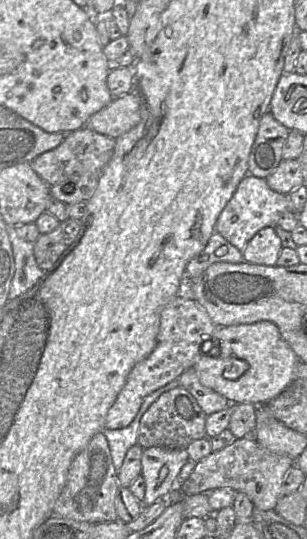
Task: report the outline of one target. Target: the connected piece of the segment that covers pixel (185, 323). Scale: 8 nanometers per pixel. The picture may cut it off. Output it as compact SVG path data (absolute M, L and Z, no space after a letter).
M186 293L177 295L166 304L160 314L157 345L153 352L137 363L129 373L124 387L106 415L105 427L115 430L129 426L147 395L193 368L204 353L216 353L216 329L219 327L222 326L216 326L207 311Z

